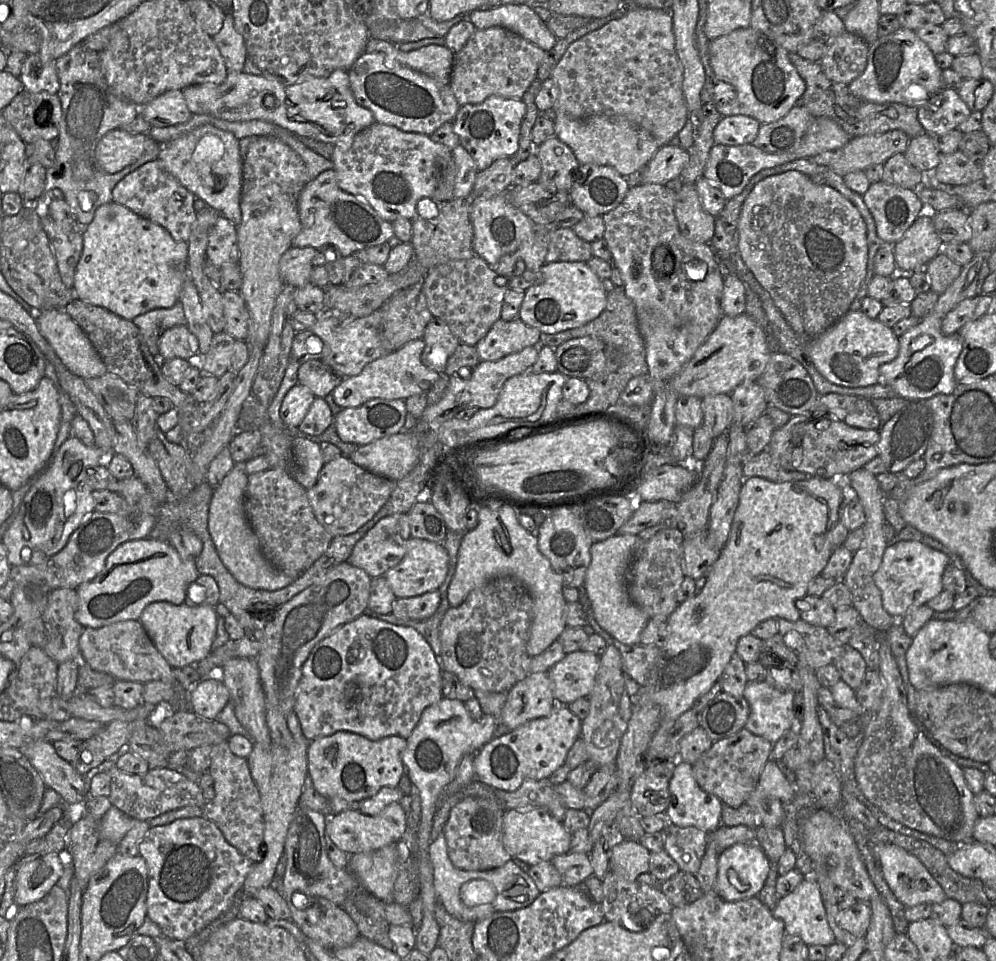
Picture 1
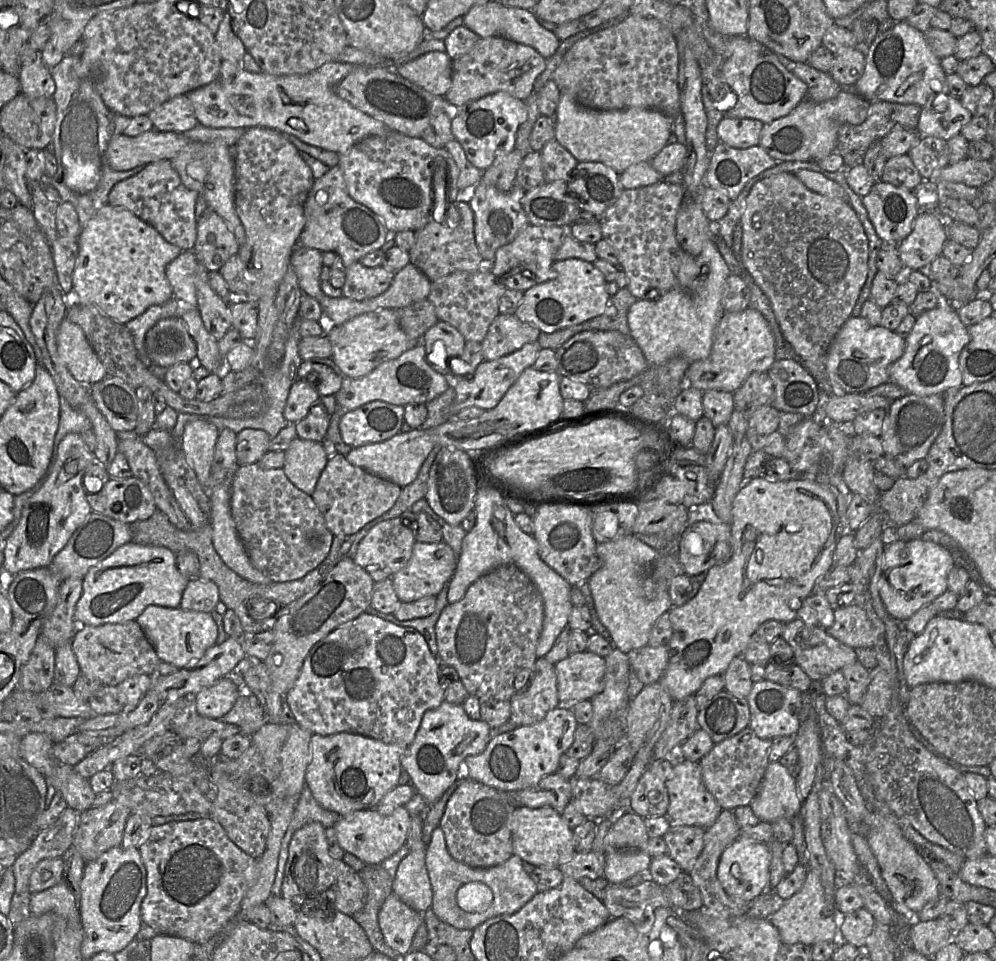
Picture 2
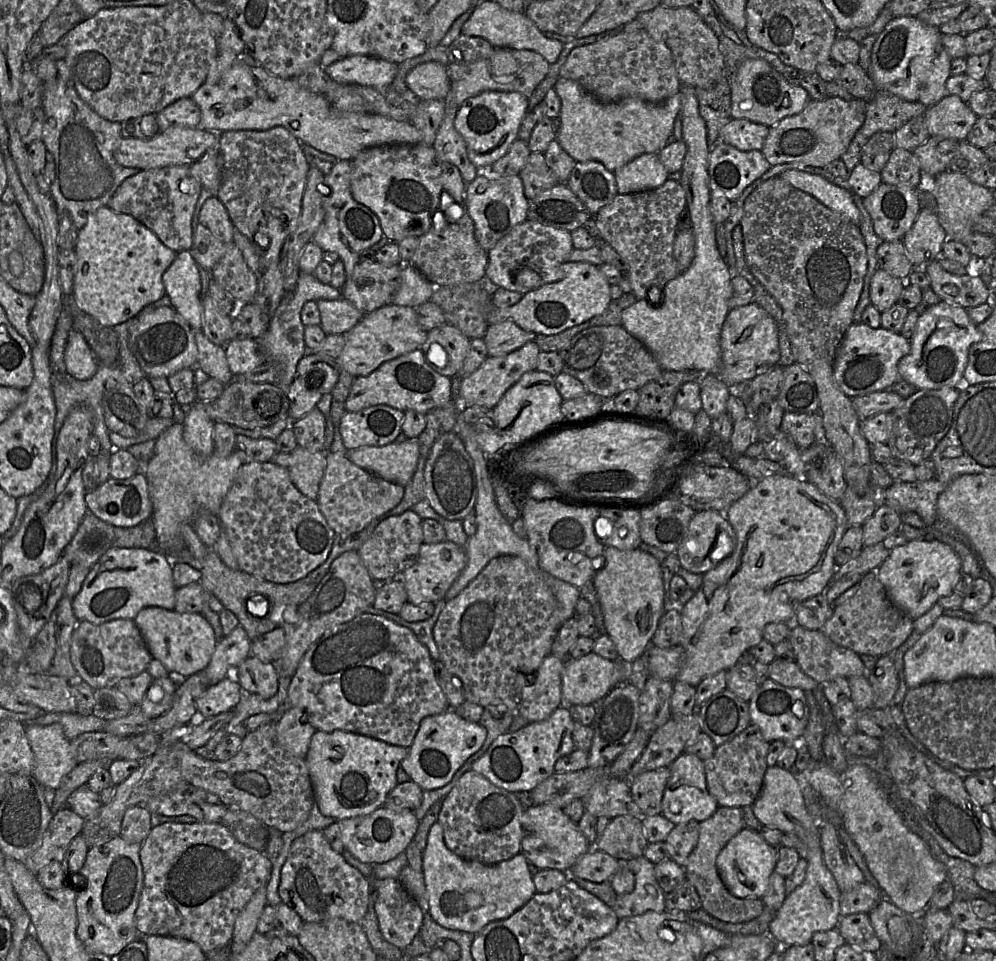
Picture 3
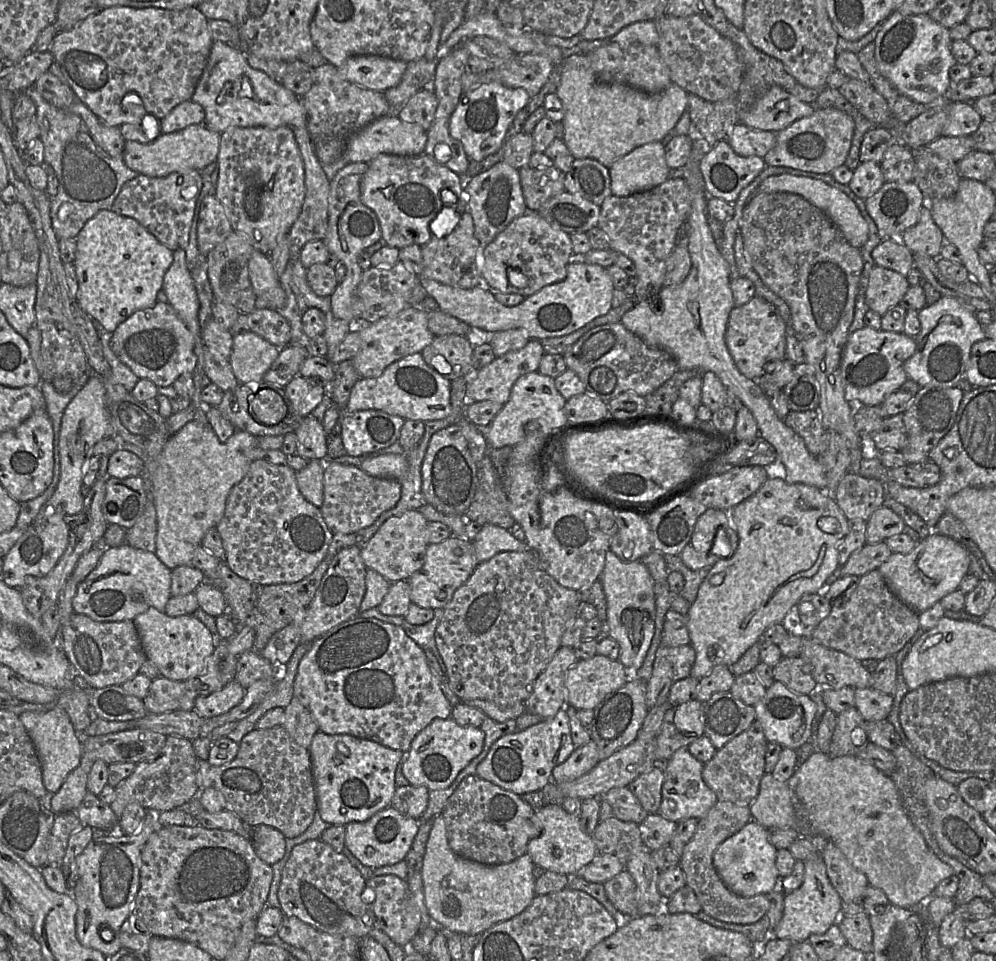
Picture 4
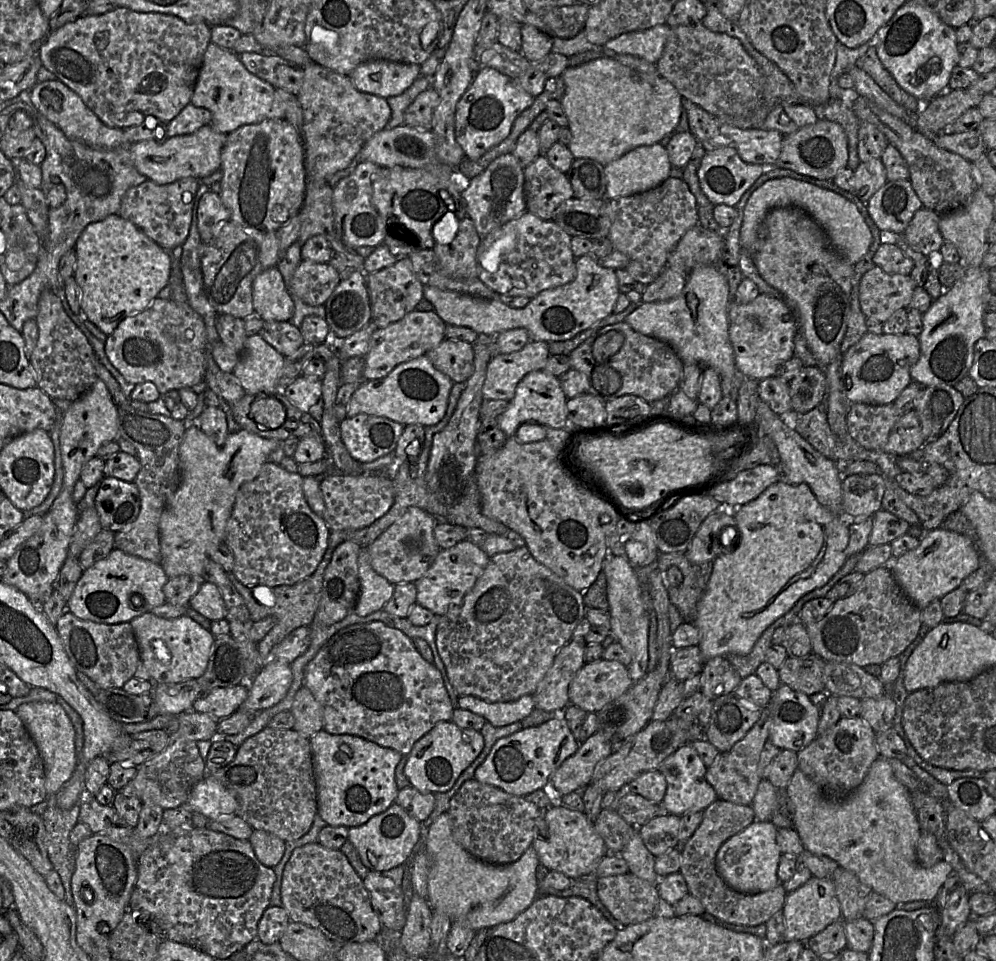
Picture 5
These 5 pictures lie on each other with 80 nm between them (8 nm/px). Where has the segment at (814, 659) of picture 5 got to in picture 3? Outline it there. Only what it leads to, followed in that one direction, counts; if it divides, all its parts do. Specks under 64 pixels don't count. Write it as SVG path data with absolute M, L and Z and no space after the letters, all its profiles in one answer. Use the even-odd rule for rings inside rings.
M775 658L769 665L769 678L790 688L813 691L819 684L805 674L795 660Z

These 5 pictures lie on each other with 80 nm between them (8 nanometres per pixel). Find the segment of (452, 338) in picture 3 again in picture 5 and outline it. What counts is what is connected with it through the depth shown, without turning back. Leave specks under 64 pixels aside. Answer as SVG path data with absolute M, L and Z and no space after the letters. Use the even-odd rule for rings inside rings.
M445 338L426 355L434 368L453 383L466 382L473 373L474 349L469 342Z

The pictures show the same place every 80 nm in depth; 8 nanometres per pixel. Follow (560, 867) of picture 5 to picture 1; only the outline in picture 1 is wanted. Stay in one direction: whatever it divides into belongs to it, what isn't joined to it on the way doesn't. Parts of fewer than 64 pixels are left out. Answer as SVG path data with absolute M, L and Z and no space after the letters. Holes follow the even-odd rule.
M546 808L507 809L503 817L502 842L512 859L519 859L529 865L551 862L561 854L570 851L572 834Z

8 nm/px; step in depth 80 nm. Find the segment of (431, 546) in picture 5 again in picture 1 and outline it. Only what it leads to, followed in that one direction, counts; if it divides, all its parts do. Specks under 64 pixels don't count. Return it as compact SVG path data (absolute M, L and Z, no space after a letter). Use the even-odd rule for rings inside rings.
M407 513L387 516L355 544L347 561L365 570L371 578L381 577L403 559L410 538Z

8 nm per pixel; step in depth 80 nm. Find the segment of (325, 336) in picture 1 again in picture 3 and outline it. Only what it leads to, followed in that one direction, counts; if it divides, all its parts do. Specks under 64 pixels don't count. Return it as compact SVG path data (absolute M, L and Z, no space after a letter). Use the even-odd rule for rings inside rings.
M394 304L364 314L353 328L341 335L344 335L344 347L335 361L353 377L367 376L382 363L421 349L427 339L427 332L418 324L415 308Z

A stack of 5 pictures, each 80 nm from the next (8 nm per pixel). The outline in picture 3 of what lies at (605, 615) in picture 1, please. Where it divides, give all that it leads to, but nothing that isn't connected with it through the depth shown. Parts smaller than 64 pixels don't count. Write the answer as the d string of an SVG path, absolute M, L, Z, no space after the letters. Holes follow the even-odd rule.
M605 546L605 566L599 570L593 584L604 616L607 635L616 646L618 658L631 664L651 645L660 618L665 613L665 593L659 561L640 548L619 550Z

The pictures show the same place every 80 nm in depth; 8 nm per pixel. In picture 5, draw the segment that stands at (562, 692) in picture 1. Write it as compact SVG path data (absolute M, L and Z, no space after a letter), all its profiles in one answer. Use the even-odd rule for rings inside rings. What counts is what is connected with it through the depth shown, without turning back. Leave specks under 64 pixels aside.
M601 658L585 663L574 675L568 689L569 702L587 713L596 713L633 684L626 666Z

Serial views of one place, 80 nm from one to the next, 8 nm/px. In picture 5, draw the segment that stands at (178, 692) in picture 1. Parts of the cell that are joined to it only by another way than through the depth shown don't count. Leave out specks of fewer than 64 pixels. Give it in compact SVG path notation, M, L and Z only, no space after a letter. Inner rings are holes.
M65 611L57 621L55 629L75 669L86 674L101 689L122 688L134 676L140 661L140 652L129 622L96 623L80 619L70 611Z

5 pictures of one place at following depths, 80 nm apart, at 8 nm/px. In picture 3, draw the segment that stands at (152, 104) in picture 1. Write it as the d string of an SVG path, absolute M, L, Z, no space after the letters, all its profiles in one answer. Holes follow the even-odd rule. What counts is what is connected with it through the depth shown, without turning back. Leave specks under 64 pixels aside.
M183 97L156 113L157 129L163 132L171 127L199 127L201 110L191 97Z

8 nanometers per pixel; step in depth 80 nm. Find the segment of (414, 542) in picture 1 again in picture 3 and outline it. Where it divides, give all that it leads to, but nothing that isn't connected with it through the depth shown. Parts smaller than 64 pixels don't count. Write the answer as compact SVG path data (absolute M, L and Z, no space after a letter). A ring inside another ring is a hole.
M444 540L439 543L425 544L420 547L418 560L402 572L399 578L404 584L408 602L419 605L426 602L436 603L445 598L447 591L460 575L467 563L465 547Z

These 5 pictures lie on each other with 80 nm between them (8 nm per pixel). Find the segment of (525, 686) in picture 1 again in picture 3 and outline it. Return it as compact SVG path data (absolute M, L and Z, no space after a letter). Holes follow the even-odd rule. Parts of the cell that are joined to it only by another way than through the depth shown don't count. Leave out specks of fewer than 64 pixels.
M547 655L535 673L535 681L516 713L529 721L547 719L562 703L562 670L567 658Z

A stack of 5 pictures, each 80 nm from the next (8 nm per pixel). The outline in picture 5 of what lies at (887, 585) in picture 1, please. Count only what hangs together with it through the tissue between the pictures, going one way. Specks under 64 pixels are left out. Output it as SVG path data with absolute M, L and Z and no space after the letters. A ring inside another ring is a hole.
M939 527L927 531L915 549L893 558L888 566L903 593L923 610L934 600L960 587L980 567L980 554L971 538Z

